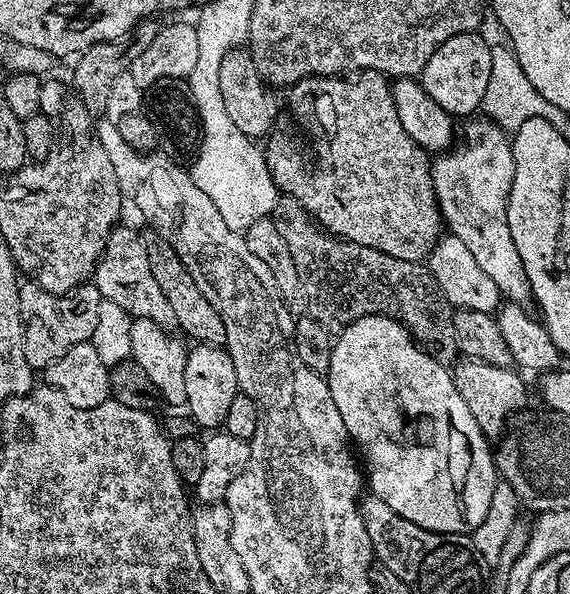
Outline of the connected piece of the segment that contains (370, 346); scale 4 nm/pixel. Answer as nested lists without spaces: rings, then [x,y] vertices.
[[[377,313],[356,319],[341,330],[334,341],[328,380],[332,399],[336,399],[336,408],[340,411],[340,419],[344,419],[344,427],[350,432],[353,444],[364,462],[364,477],[368,482],[369,492],[373,496],[384,499],[384,503],[388,503],[388,507],[392,507],[396,515],[428,531],[470,535],[480,527],[480,523],[484,523],[484,515],[488,515],[488,507],[492,503],[492,491],[496,484],[491,442],[483,435],[480,423],[472,419],[472,411],[468,411],[468,403],[464,403],[460,391],[456,391],[451,370],[437,361],[431,353],[426,352],[396,318]]]

